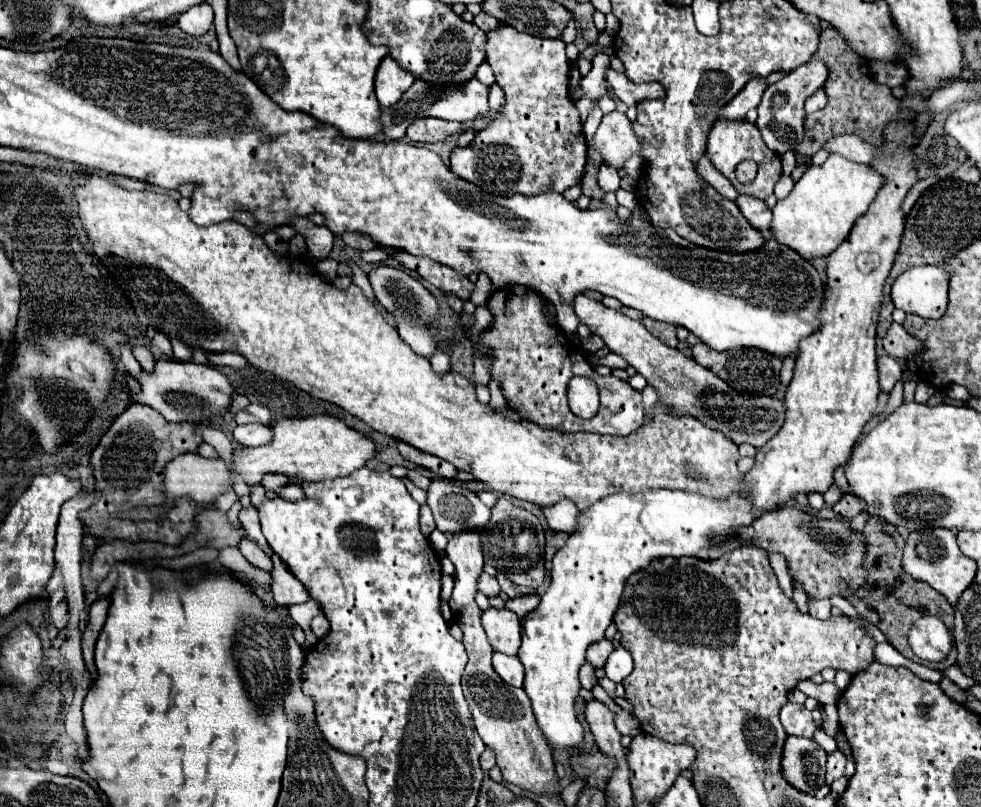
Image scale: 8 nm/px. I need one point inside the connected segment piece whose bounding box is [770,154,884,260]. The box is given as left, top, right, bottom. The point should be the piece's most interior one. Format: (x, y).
(813, 220)

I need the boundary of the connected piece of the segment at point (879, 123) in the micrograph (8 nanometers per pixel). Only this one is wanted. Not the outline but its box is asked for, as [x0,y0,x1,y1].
[796,28,916,156]

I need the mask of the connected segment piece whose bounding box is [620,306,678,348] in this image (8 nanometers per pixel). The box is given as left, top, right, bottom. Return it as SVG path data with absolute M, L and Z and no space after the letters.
M622 306L622 308L620 308L620 312L622 312L622 314L626 314L628 318L640 320L640 322L648 328L648 332L652 332L652 334L654 334L658 340L662 340L664 344L668 344L668 346L672 346L672 348L678 348L678 340L676 340L676 326L666 324L666 322L658 322L658 320L652 320L652 318L644 316L644 314L640 314L640 312L632 310L632 308L626 308L626 306Z

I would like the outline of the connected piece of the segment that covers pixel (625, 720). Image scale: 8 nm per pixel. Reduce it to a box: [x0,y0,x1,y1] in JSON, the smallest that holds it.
[616,710,641,738]

